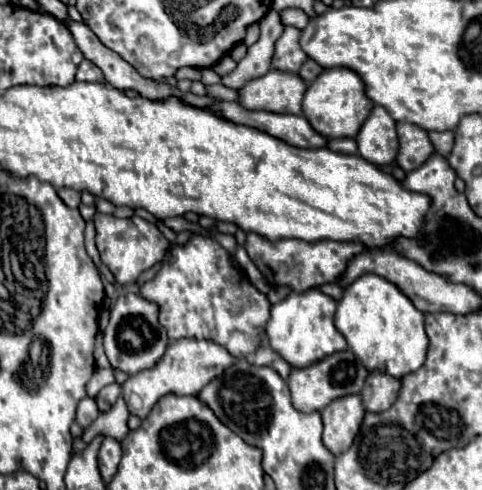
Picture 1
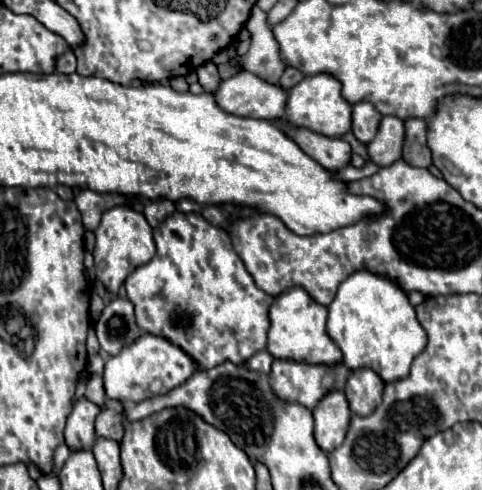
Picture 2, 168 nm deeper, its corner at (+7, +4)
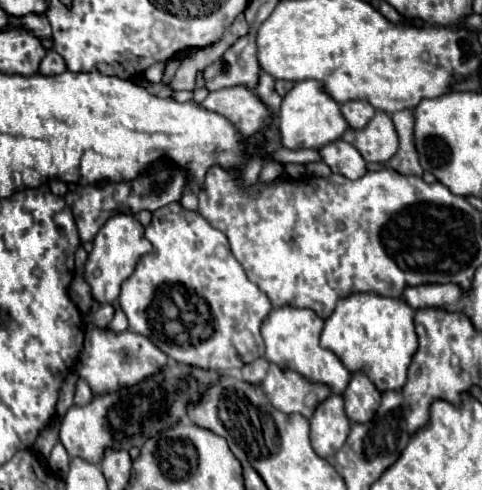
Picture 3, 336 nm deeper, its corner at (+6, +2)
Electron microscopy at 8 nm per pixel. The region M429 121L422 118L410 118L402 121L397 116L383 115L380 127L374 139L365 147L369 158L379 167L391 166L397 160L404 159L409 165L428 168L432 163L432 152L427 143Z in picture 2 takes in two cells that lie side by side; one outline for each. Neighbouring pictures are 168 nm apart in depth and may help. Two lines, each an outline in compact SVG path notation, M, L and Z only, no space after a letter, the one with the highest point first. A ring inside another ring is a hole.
M383 115L376 136L365 147L372 162L386 167L403 159L404 141L404 121L397 116Z
M410 118L404 121L405 141L403 159L409 165L428 168L432 163L432 152L427 143L429 121L422 118Z

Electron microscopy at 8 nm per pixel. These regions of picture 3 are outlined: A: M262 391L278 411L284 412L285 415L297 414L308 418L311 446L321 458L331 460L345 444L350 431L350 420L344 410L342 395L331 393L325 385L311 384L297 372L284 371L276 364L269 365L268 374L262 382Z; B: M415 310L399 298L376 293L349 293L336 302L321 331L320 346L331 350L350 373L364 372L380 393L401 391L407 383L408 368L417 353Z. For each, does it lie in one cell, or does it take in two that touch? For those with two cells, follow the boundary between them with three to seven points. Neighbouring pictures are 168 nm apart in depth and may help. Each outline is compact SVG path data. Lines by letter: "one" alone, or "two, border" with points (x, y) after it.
A: two, border (332, 393), (316, 406), (312, 416), (308, 419)
B: one

